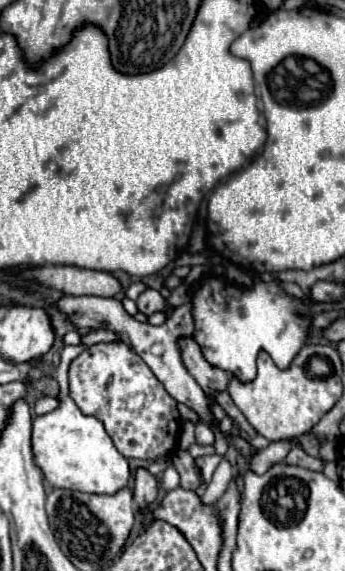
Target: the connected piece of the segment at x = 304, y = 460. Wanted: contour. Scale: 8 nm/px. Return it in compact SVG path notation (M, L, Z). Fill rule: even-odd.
M291 447L289 455L283 459L283 463L287 463L287 465L299 465L299 467L305 467L305 469L311 469L311 471L321 471L323 465L325 465L321 459L307 455L301 447Z

